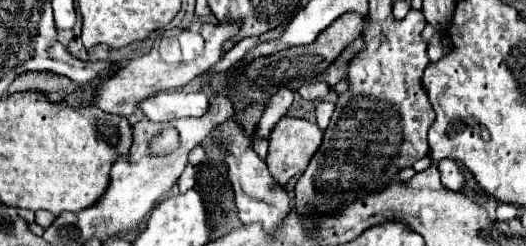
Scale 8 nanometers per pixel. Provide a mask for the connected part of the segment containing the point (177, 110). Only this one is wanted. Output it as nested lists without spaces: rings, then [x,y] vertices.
[[[170,90],[144,98],[140,102],[140,108],[144,116],[152,122],[170,122],[186,116],[198,118],[202,116],[202,112],[206,112],[206,104],[208,104],[208,96],[204,92]]]

